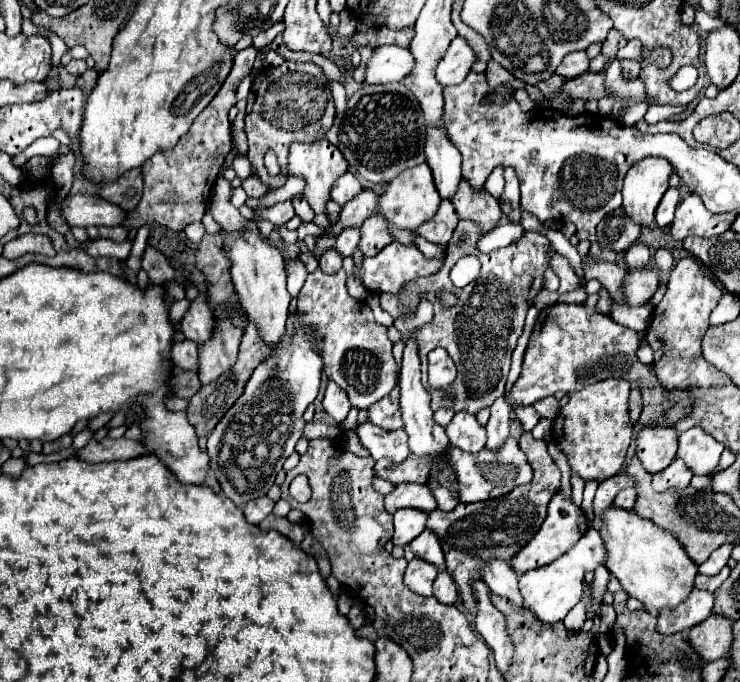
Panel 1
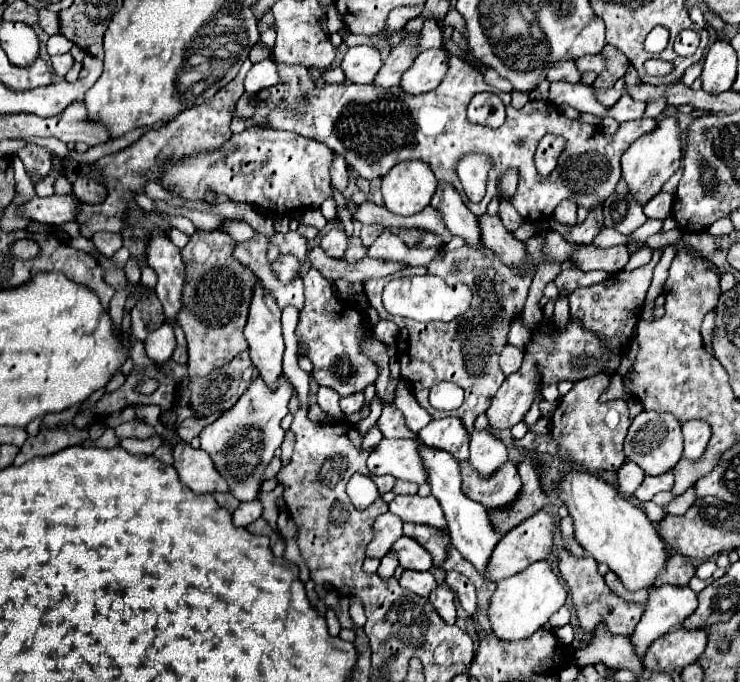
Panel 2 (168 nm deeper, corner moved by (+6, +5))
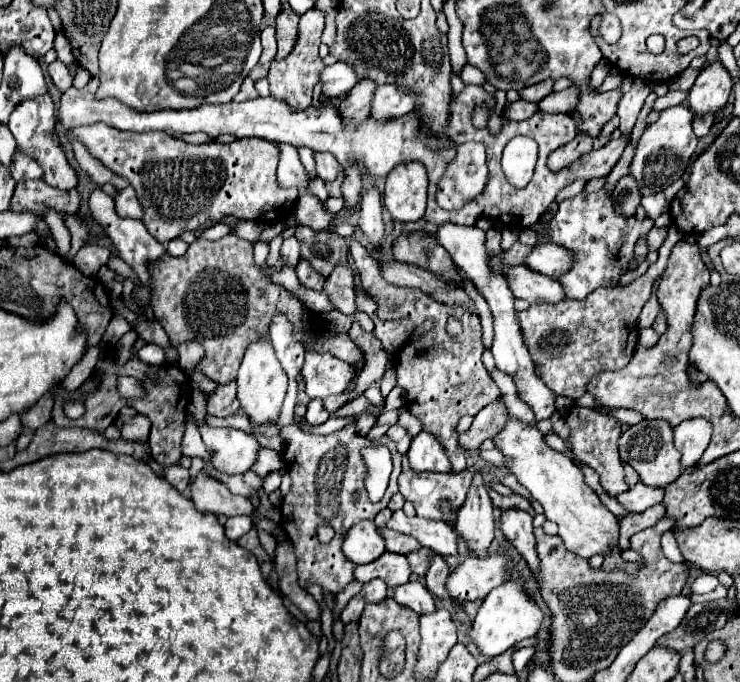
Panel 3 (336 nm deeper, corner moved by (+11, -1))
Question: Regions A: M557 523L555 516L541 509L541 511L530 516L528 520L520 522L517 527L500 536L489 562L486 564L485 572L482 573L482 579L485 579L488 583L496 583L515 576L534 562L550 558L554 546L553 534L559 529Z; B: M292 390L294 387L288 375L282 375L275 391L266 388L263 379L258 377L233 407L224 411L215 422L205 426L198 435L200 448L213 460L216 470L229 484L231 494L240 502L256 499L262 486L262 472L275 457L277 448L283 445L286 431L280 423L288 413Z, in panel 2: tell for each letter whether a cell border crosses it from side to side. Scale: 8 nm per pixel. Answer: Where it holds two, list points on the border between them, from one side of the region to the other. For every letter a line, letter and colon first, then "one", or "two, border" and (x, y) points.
A: one
B: one

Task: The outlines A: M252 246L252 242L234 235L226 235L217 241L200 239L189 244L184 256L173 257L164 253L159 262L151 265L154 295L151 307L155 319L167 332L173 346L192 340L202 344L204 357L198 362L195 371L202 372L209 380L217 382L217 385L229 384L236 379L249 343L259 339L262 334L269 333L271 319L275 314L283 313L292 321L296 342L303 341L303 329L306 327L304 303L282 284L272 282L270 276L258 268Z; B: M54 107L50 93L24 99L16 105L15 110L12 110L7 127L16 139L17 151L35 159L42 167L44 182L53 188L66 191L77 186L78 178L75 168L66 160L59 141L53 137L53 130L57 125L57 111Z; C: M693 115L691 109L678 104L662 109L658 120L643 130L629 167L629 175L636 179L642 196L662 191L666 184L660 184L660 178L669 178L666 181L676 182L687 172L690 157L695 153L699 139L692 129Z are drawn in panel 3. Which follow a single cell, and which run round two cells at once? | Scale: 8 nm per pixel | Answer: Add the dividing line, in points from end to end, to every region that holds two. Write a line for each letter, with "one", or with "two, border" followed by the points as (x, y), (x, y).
A: one
B: one
C: one

